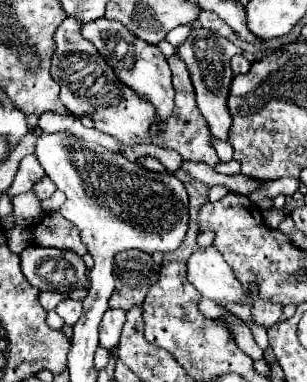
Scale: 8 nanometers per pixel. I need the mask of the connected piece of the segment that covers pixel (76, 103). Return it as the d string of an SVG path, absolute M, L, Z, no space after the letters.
M68 16L56 28L56 50L52 54L50 74L60 84L60 100L74 116L90 116L94 120L94 128L114 136L124 144L142 144L150 142L148 126L156 120L152 104L136 96L128 86L124 86L100 56L100 52L80 34L82 24Z

